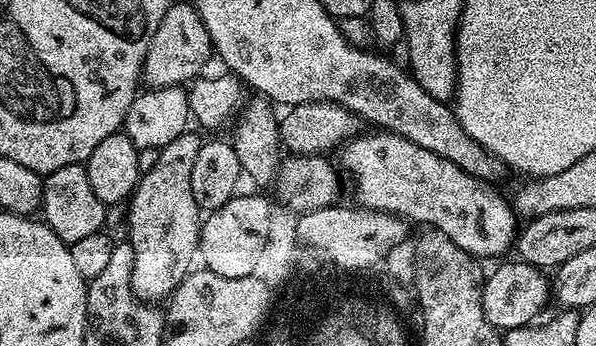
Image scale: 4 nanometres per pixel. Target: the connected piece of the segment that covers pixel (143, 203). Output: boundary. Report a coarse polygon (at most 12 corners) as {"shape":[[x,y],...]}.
{"shape":[[179,135],[126,208],[131,288],[166,300],[197,259],[191,178],[201,139]]}

